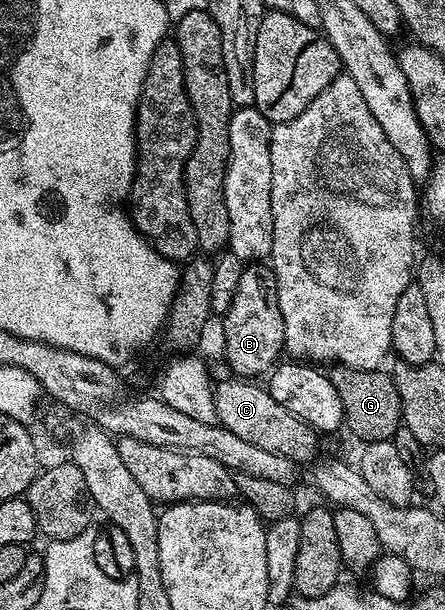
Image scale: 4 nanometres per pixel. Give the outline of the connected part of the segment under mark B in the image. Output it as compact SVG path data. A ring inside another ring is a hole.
M265 263L246 264L243 275L239 275L239 288L235 290L235 297L231 301L230 309L223 316L225 322L225 361L234 369L236 376L241 379L257 379L262 375L268 374L282 360L285 353L285 332L283 331L283 311L279 311L279 291L277 290L277 280L273 274L272 268Z

